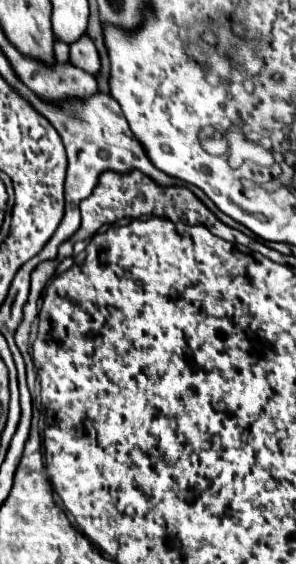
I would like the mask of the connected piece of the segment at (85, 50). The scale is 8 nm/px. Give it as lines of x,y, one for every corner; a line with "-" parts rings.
84,35
82,39
78,39
76,43
70,45
70,63
74,63
74,67
80,67
82,71
88,71
94,77
98,75
100,57
88,35

